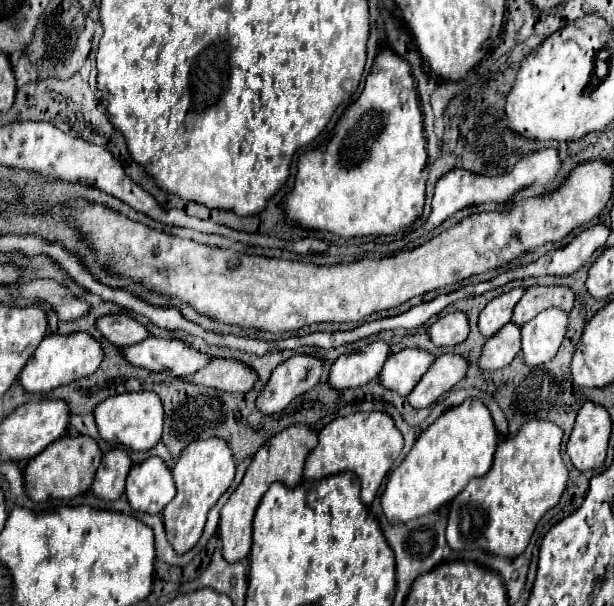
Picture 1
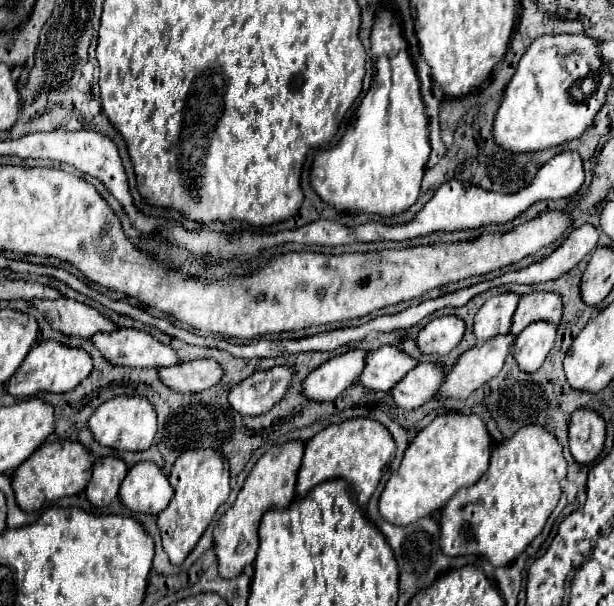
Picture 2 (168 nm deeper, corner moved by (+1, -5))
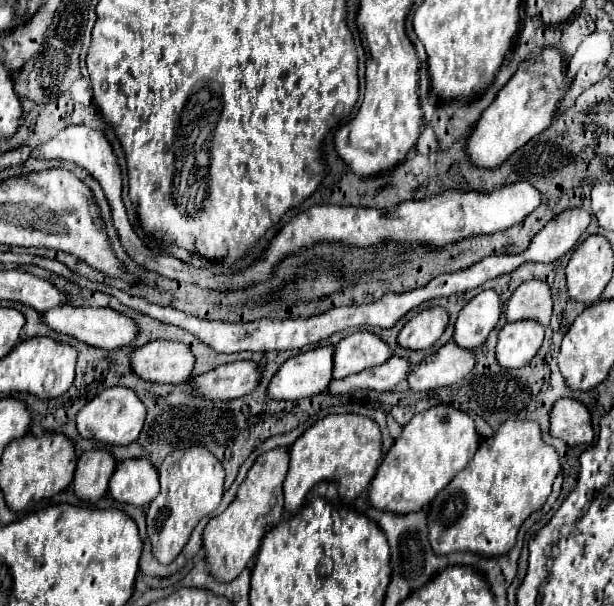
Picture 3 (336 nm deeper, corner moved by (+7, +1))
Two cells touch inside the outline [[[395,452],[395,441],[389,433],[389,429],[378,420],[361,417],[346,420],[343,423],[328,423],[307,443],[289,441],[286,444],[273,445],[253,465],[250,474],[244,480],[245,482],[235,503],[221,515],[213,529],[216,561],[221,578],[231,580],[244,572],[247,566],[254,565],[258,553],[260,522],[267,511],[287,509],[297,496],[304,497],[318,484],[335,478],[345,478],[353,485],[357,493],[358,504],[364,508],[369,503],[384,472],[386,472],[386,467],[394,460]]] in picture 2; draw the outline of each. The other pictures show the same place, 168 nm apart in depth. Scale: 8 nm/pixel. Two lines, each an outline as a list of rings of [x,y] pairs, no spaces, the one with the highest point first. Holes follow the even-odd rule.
[[[355,418],[343,423],[328,423],[304,443],[304,456],[299,467],[296,495],[304,497],[322,482],[345,478],[357,493],[358,504],[364,508],[374,494],[386,467],[395,458],[395,441],[385,425],[372,418]]]
[[[299,441],[273,445],[253,465],[235,503],[221,515],[213,529],[216,561],[221,578],[231,580],[244,572],[247,566],[254,565],[258,553],[258,531],[263,515],[273,509],[287,509],[297,497],[297,475],[302,464],[304,449],[304,443]]]

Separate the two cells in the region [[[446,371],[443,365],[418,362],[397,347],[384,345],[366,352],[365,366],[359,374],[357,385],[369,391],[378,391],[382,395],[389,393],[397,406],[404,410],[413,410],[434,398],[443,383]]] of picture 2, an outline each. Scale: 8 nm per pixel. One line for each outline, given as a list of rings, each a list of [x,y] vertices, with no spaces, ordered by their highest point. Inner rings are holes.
[[[379,346],[366,352],[365,366],[359,374],[357,385],[383,395],[390,392],[417,363],[418,360],[395,346]]]
[[[418,362],[388,393],[400,408],[417,409],[434,398],[446,371],[443,365]]]

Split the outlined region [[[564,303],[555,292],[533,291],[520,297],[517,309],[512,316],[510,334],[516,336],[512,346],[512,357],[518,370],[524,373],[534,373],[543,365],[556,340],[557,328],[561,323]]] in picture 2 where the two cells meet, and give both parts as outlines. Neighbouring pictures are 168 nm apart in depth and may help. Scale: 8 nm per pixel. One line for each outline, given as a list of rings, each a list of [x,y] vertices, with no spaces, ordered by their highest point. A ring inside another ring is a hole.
[[[533,291],[520,297],[517,309],[512,316],[510,334],[518,336],[532,322],[549,322],[555,327],[561,323],[564,303],[555,292]]]
[[[532,322],[515,338],[512,357],[518,370],[534,373],[543,365],[556,340],[557,328],[549,322]]]

